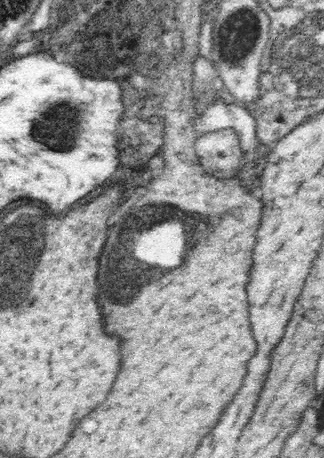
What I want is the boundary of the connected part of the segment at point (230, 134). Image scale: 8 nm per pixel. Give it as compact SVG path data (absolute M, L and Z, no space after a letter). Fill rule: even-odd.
M234 129L203 133L194 144L204 172L220 179L232 179L246 166L246 154Z

